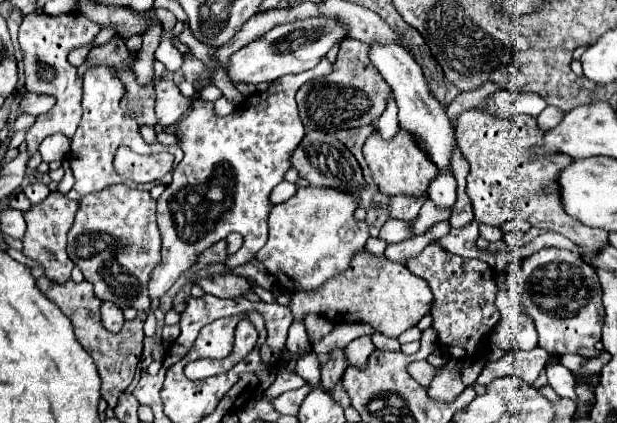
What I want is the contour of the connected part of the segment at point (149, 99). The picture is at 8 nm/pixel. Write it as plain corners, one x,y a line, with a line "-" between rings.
137,50
129,52
129,56
133,60
129,64
129,68
109,66
113,70
113,74
125,86
125,96
121,100
121,108
125,110
125,114
133,116
139,126
155,126
157,124
157,118
155,118
155,112
153,112
153,104
155,104
155,82
163,78
165,66
159,60
155,60
153,62
153,70
155,70
153,80
149,84
139,84
137,76
133,72
133,64
139,60
139,52

